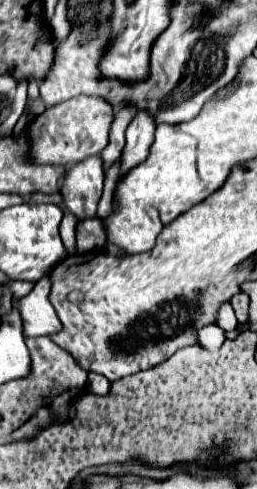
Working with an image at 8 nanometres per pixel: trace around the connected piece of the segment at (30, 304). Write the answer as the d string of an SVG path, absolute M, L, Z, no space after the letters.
M42 277L30 295L16 299L16 309L22 317L22 331L26 337L38 337L38 335L52 335L62 329L56 311L52 303L48 301L50 293L50 281L48 277Z

